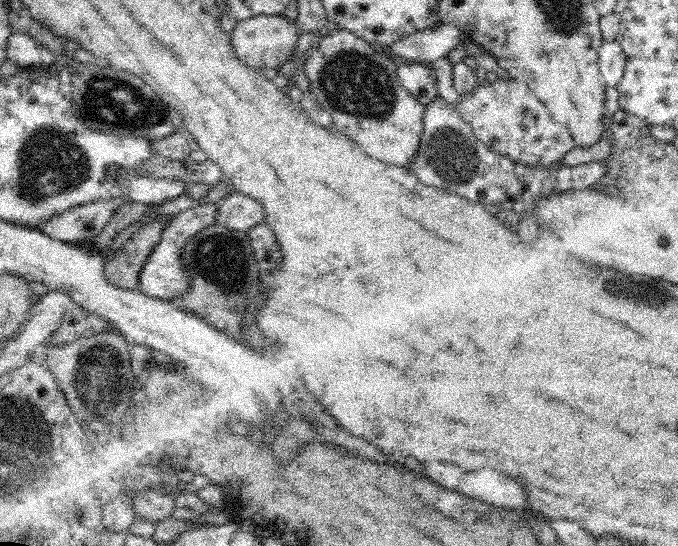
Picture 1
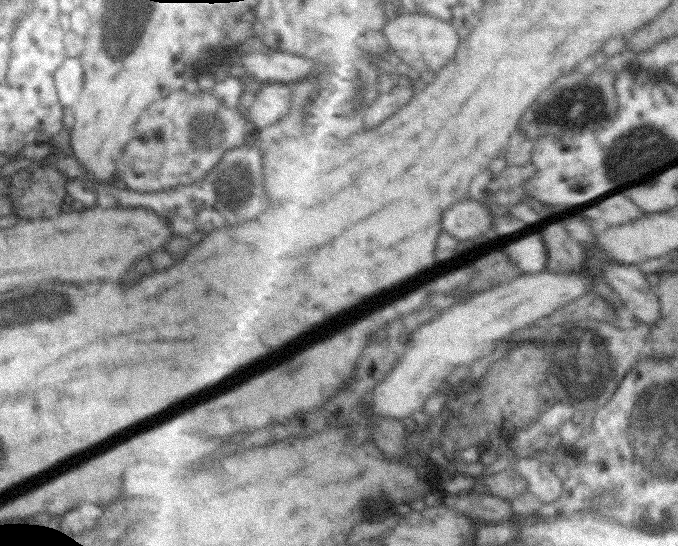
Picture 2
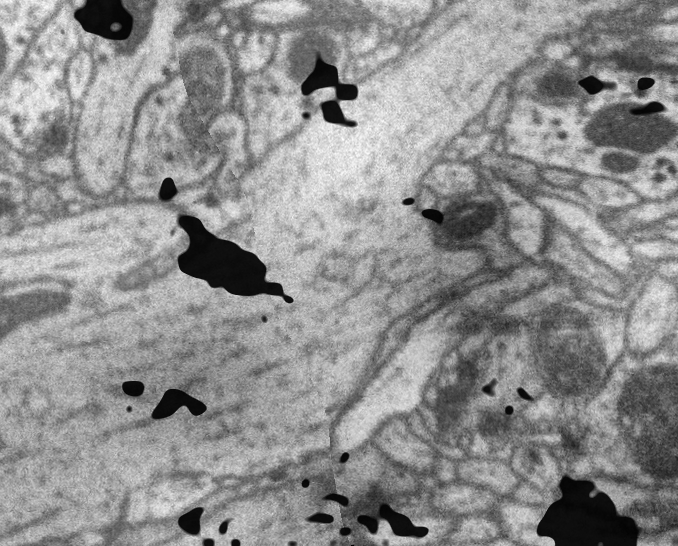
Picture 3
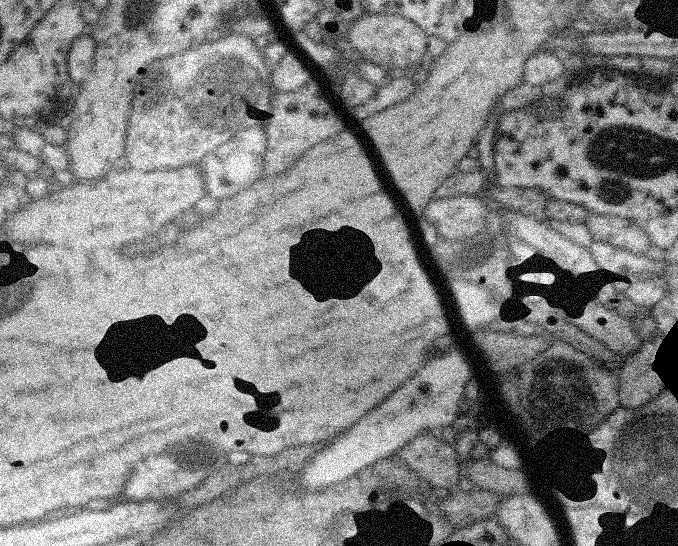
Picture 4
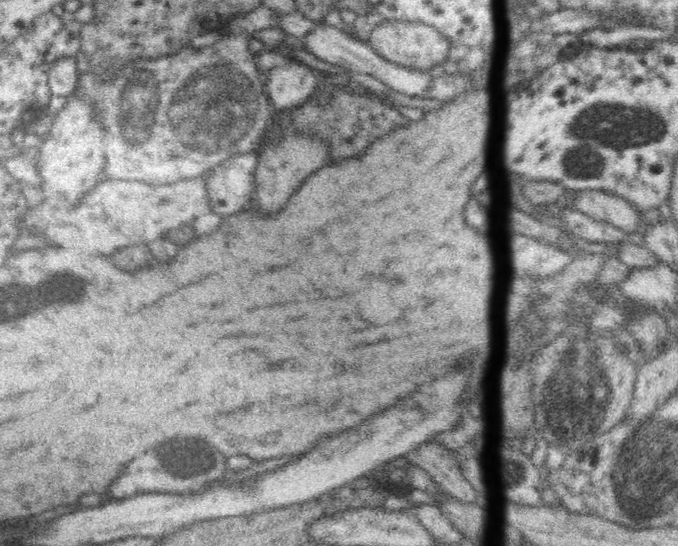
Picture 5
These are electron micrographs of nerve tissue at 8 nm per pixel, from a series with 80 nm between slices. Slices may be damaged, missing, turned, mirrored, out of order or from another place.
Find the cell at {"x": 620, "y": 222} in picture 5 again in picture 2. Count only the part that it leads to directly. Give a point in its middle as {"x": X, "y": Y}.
{"x": 613, "y": 208}

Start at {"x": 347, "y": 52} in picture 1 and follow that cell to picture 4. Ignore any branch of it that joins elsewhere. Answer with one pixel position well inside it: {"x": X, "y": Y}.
{"x": 300, "y": 120}

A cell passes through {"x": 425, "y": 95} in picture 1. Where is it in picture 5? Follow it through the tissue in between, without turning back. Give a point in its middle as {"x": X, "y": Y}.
{"x": 293, "y": 84}

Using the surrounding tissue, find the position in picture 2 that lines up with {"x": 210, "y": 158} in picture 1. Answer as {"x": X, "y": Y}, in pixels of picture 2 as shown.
{"x": 484, "y": 166}

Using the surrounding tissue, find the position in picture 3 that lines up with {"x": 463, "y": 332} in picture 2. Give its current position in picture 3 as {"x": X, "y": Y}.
{"x": 455, "y": 321}

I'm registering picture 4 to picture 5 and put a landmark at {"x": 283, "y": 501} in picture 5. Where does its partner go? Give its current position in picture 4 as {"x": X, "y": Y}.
{"x": 285, "y": 496}

